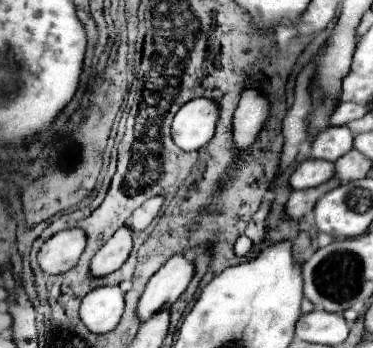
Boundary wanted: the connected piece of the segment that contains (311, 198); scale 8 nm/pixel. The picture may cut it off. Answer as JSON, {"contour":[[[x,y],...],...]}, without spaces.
{"contour":[[[330,178],[328,182],[324,182],[324,184],[316,186],[316,188],[294,190],[292,196],[290,196],[290,200],[288,200],[288,204],[286,204],[286,214],[288,214],[290,218],[294,218],[294,220],[304,218],[304,214],[314,208],[314,204],[318,202],[318,198],[320,198],[322,194],[326,194],[328,190],[336,188],[336,186],[340,186],[340,180],[338,180],[338,178]]]}

